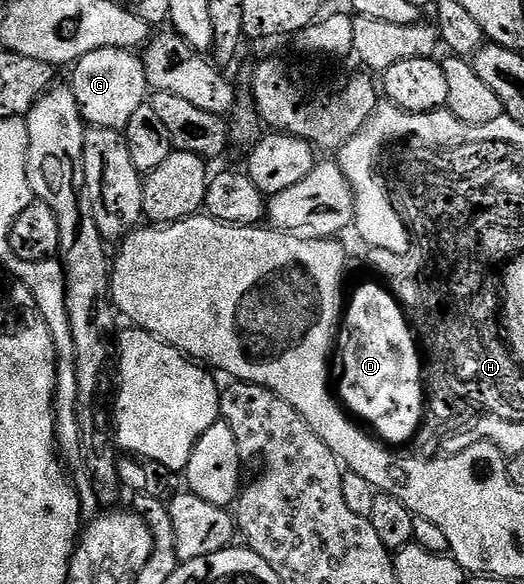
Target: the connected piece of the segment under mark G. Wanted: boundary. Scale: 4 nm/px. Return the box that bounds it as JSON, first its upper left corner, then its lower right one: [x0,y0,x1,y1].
[69,49,149,131]

